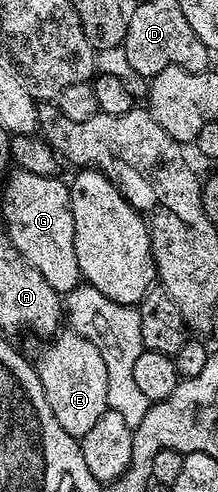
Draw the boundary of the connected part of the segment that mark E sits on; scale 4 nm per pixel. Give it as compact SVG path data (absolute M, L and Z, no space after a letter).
M72 332L58 333L46 346L49 347L42 352L41 359L36 359L35 369L43 384L47 404L51 404L55 420L59 420L59 428L79 440L91 432L99 416L109 409L107 364L103 364L103 356L99 356L99 348L95 348L91 340Z

